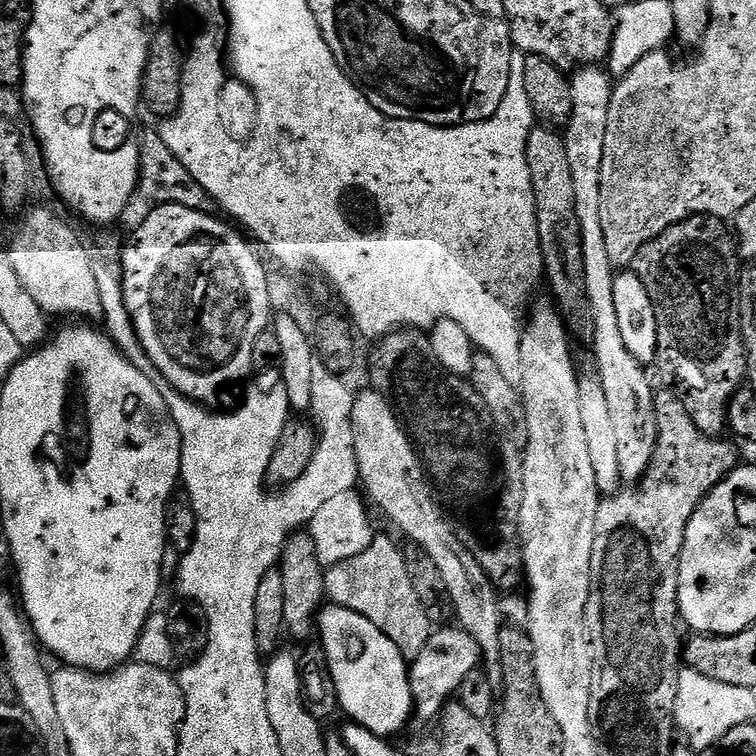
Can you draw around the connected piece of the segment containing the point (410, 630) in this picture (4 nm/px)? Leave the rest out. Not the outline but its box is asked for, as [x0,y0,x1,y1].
[324,535,428,653]

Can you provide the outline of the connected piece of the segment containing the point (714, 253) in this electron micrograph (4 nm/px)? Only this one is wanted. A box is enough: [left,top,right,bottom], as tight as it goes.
[630,216,748,437]

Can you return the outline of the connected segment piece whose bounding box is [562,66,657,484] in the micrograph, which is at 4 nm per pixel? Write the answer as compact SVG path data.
M585 66L571 77L572 85L572 113L568 115L568 123L563 129L564 157L568 160L568 173L574 184L574 202L582 234L582 258L584 259L584 273L586 274L586 294L590 309L590 324L596 327L596 364L600 373L602 390L606 397L609 425L617 441L618 466L621 479L629 484L637 483L644 475L657 444L657 416L655 393L644 373L645 365L635 359L618 335L616 315L614 314L614 265L606 254L606 240L602 238L602 196L600 194L600 166L602 164L602 142L606 136L606 114L610 110L610 98L614 87L607 71L596 66Z

